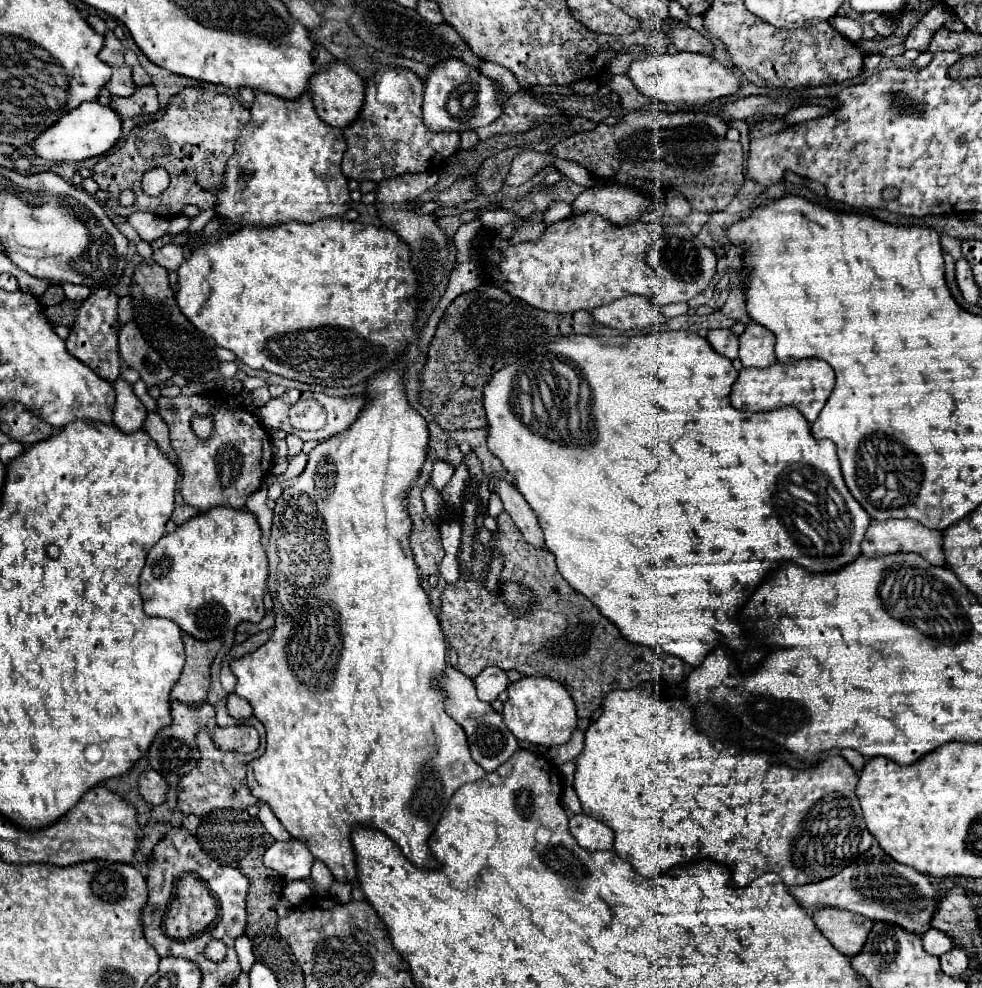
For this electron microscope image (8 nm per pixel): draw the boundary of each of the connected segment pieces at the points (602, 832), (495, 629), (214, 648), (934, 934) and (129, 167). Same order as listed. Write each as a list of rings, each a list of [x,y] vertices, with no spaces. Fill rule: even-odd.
[[[584,813],[570,819],[570,833],[584,849],[590,851],[606,851],[612,849],[614,843],[614,831],[606,823],[596,821]]]
[[[506,511],[498,517],[498,527],[500,533],[494,533],[492,553],[500,551],[504,555],[500,583],[520,581],[528,585],[538,595],[538,605],[524,617],[510,617],[504,597],[490,593],[478,583],[482,573],[488,575],[492,553],[484,555],[484,547],[476,537],[472,579],[458,579],[456,585],[444,589],[442,611],[438,615],[448,647],[458,653],[458,667],[464,675],[476,677],[484,667],[496,665],[502,671],[516,669],[522,675],[550,677],[568,689],[578,717],[590,717],[602,705],[606,693],[614,689],[632,689],[666,673],[670,683],[684,679],[684,663],[678,657],[622,639],[616,625],[562,579],[554,555],[546,549],[532,549],[524,541]]]
[[[184,635],[186,647],[186,665],[182,669],[182,677],[172,689],[172,699],[192,705],[206,701],[210,691],[210,665],[220,651],[222,643],[216,641],[196,641],[194,637]]]
[[[930,929],[928,933],[922,935],[922,945],[924,945],[926,953],[940,957],[942,953],[946,953],[954,947],[954,941],[950,941],[950,937],[946,933],[938,933],[938,929]]]
[[[188,87],[176,95],[164,117],[136,127],[136,137],[124,141],[116,151],[108,153],[100,159],[100,163],[92,169],[94,181],[100,189],[110,191],[108,207],[128,217],[134,211],[150,211],[164,219],[172,219],[182,213],[186,205],[196,205],[198,209],[212,209],[214,187],[220,181],[226,161],[234,153],[234,143],[244,125],[250,121],[250,111],[236,101],[232,95],[212,93],[200,87]],[[166,167],[170,173],[170,187],[160,197],[148,197],[140,189],[140,179],[148,169]],[[122,191],[134,191],[138,197],[138,209],[120,209],[118,195]]]

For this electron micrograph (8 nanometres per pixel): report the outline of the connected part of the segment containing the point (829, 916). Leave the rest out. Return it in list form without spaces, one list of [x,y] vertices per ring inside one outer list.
[[[818,909],[812,913],[812,919],[824,937],[846,957],[854,957],[862,951],[874,925],[866,917],[860,917],[858,913],[844,913],[842,909]]]

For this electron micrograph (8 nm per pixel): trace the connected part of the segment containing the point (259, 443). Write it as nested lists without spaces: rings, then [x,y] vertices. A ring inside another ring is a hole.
[[[178,395],[174,399],[160,397],[158,399],[158,413],[170,427],[170,441],[174,451],[178,453],[182,465],[182,483],[180,495],[200,513],[212,507],[232,507],[244,509],[248,495],[262,487],[262,479],[268,475],[272,467],[272,449],[270,437],[262,429],[260,421],[248,413],[242,405],[238,405],[232,397],[184,397]],[[196,413],[210,415],[214,419],[214,431],[206,441],[202,441],[192,429],[190,419]]]

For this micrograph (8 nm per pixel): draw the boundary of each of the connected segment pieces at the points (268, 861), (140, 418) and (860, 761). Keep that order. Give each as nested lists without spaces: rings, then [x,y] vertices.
[[[288,841],[288,843],[274,843],[264,853],[264,865],[278,871],[286,881],[304,879],[310,875],[310,867],[314,863],[312,853],[302,841]]]
[[[118,379],[118,381],[114,381],[114,389],[116,389],[114,425],[122,433],[134,433],[134,431],[144,429],[144,421],[148,417],[148,411],[140,403],[140,399],[134,395],[132,385]]]
[[[842,749],[842,757],[844,757],[856,771],[862,771],[862,767],[866,765],[866,757],[862,757],[860,753],[856,753],[854,749]]]

